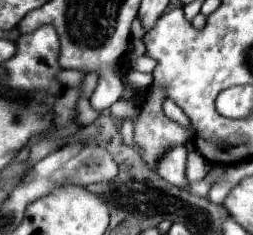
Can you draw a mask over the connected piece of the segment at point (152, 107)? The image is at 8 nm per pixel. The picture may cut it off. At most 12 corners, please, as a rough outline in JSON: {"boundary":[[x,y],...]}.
{"boundary":[[154,87],[134,125],[142,159],[154,163],[194,137],[162,113],[164,93]]}

